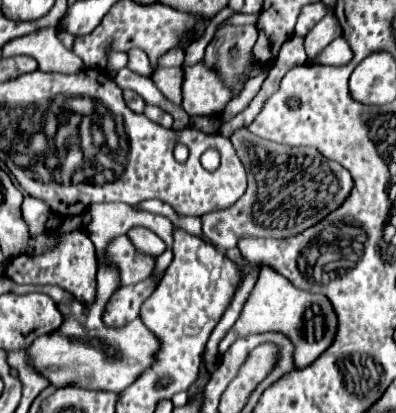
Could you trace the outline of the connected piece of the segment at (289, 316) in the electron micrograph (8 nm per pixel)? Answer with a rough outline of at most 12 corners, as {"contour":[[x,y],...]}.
{"contour":[[262,266],[236,338],[286,334],[306,368],[336,336],[324,294],[304,292]]}

